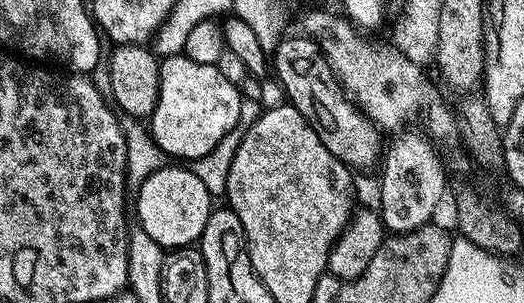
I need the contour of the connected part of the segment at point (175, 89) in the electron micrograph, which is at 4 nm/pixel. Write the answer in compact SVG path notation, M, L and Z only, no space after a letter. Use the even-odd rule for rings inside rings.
M183 53L162 58L160 62L160 96L148 129L165 155L176 160L193 160L212 152L220 140L233 130L243 117L244 95L237 85L224 80L217 65L198 64Z

